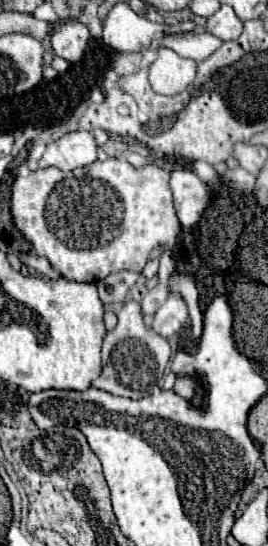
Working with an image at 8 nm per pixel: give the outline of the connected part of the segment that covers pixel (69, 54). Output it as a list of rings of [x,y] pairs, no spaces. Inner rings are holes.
[[[58,21],[54,25],[52,33],[52,49],[58,57],[76,63],[82,59],[84,49],[90,41],[90,33],[82,23],[70,23],[70,21]]]

